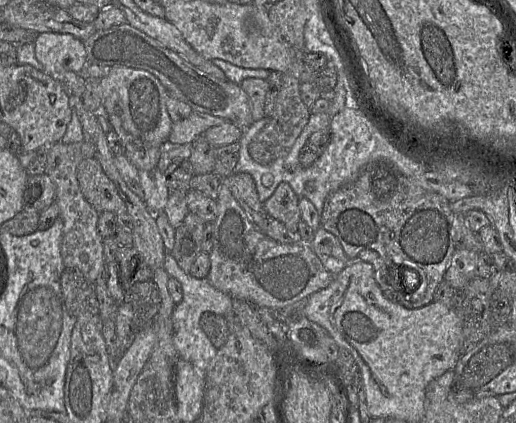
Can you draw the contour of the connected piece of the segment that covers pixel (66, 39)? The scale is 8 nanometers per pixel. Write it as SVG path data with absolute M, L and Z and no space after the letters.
M39 33L34 43L43 71L54 79L66 71L81 73L88 65L83 42L71 34Z

